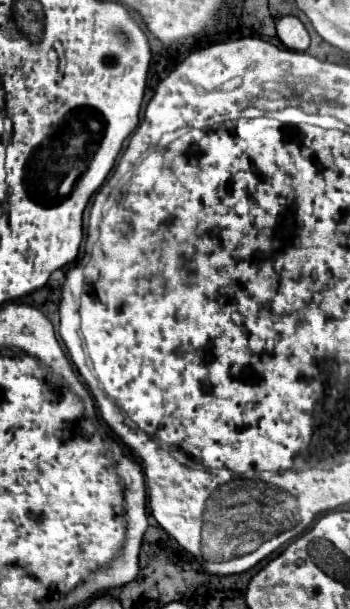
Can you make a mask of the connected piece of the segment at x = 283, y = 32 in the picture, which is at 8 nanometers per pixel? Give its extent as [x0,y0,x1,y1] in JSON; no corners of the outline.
[276,16,310,52]

